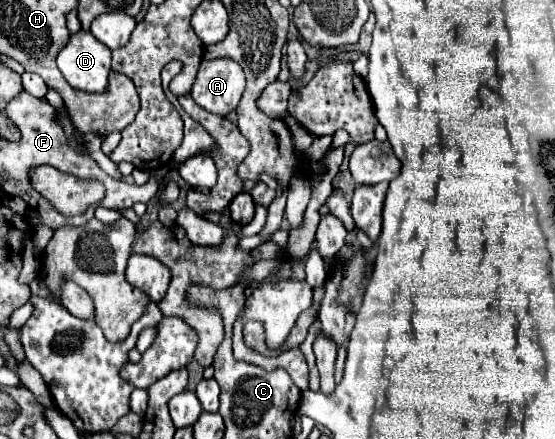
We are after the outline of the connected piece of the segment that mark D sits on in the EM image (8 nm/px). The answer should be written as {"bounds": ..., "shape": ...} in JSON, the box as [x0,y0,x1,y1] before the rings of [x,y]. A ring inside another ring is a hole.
{"bounds":[57,31,111,93],"shape":[[[89,31],[71,35],[57,57],[59,71],[67,83],[79,91],[103,93],[111,71],[111,51]]]}

